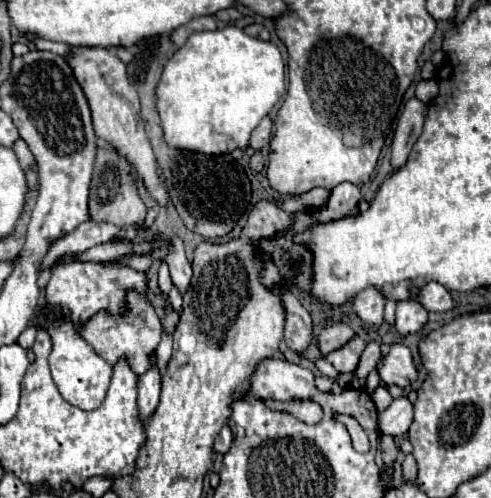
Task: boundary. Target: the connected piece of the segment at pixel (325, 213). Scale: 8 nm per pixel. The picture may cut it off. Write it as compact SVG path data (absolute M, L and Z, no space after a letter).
M342 182L330 192L328 204L324 208L316 208L312 214L318 222L332 222L332 220L354 214L358 208L358 202L360 202L358 186L350 182Z

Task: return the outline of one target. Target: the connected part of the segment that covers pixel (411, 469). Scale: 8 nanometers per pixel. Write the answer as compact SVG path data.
M406 454L406 458L404 458L404 462L402 462L402 472L404 472L404 478L408 480L408 482L414 482L416 480L416 460L414 460L414 456L412 454Z

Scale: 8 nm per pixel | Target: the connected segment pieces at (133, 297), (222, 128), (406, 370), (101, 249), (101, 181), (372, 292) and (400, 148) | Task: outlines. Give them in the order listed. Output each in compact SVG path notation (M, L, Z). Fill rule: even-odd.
M136 290L126 292L126 310L122 314L112 314L108 310L98 310L90 320L86 320L84 324L78 326L78 334L110 366L114 366L120 356L126 356L132 370L138 376L140 376L140 372L144 372L144 368L148 368L148 352L156 350L156 344L160 342L160 332L162 332L162 324L160 324L160 318L156 316L156 312L154 312L150 300Z
M226 26L214 32L194 32L166 62L156 86L156 110L164 142L170 148L200 154L226 154L236 148L246 148L252 128L256 128L256 124L274 108L284 92L284 60L272 42L252 38L236 26Z
M404 344L390 346L388 356L382 358L378 364L378 372L380 372L380 378L386 386L396 384L400 388L406 388L418 378L418 370L414 366L412 352Z
M124 240L124 242L108 242L108 244L100 244L100 246L94 246L82 254L64 254L58 258L60 264L68 264L68 262L110 262L110 260L116 260L124 254L132 254L132 252L148 252L152 250L154 244L150 242L144 242L140 246L132 246L132 242Z
M98 148L94 174L92 174L92 186L90 186L90 200L88 200L88 212L90 220L94 222L110 222L114 226L134 226L140 224L146 216L146 206L138 196L136 182L130 176L132 164L124 156L120 156L112 148Z
M366 288L354 298L354 310L366 326L378 328L384 322L384 302L384 296L376 288Z
M410 98L406 102L404 112L402 112L400 122L396 126L396 132L394 132L394 142L392 142L392 166L394 166L394 170L398 170L406 164L408 154L422 132L426 110L428 110L428 106L424 102L420 102L418 98Z

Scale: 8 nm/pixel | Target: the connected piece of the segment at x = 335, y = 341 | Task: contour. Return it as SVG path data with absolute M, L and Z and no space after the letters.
M334 324L334 326L328 326L320 332L318 336L318 346L320 346L320 352L322 354L330 354L338 348L342 348L348 340L354 338L354 330L346 324Z

